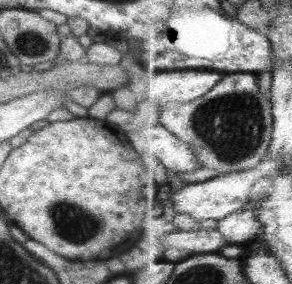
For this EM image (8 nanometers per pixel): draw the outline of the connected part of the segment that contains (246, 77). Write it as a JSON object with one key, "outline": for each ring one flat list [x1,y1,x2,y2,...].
{"outline":[[226,74,211,92,195,101,167,103,161,108,159,123,169,128,173,135,195,152,200,165,220,171,219,176,235,171,247,171,257,167,271,151,274,133,272,95,265,95,261,91,256,74]]}

